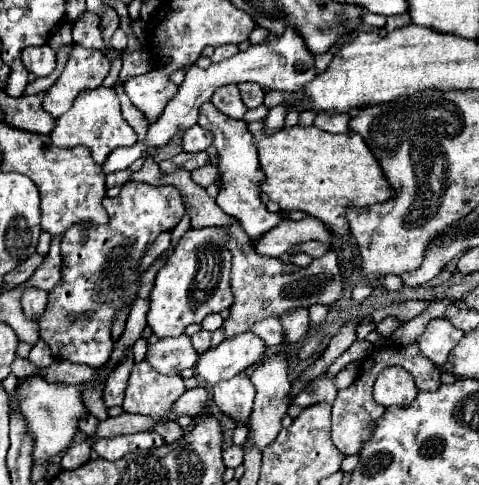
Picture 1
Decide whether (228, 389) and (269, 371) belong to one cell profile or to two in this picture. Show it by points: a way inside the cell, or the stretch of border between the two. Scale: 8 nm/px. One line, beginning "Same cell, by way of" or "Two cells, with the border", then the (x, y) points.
Two cells, with the border (248, 422), (253, 410), (255, 395), (257, 394), (255, 386), (254, 384), (252, 384), (252, 381), (250, 380), (249, 372)

